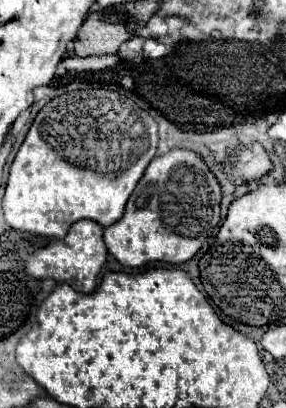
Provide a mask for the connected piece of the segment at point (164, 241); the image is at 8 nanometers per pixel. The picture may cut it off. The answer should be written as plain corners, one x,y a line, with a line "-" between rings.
171,149
155,157
127,201
123,217
105,229
107,251
123,267
143,267
153,261
181,265
189,261
211,231
219,227
221,187
201,157
187,149

